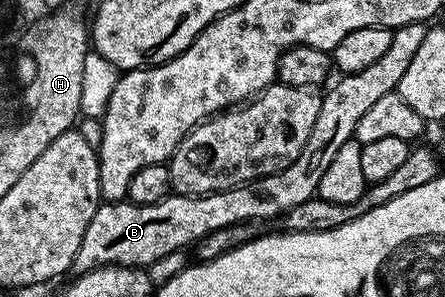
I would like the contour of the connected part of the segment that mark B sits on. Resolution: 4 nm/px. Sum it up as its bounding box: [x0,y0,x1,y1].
[71,22,427,275]

